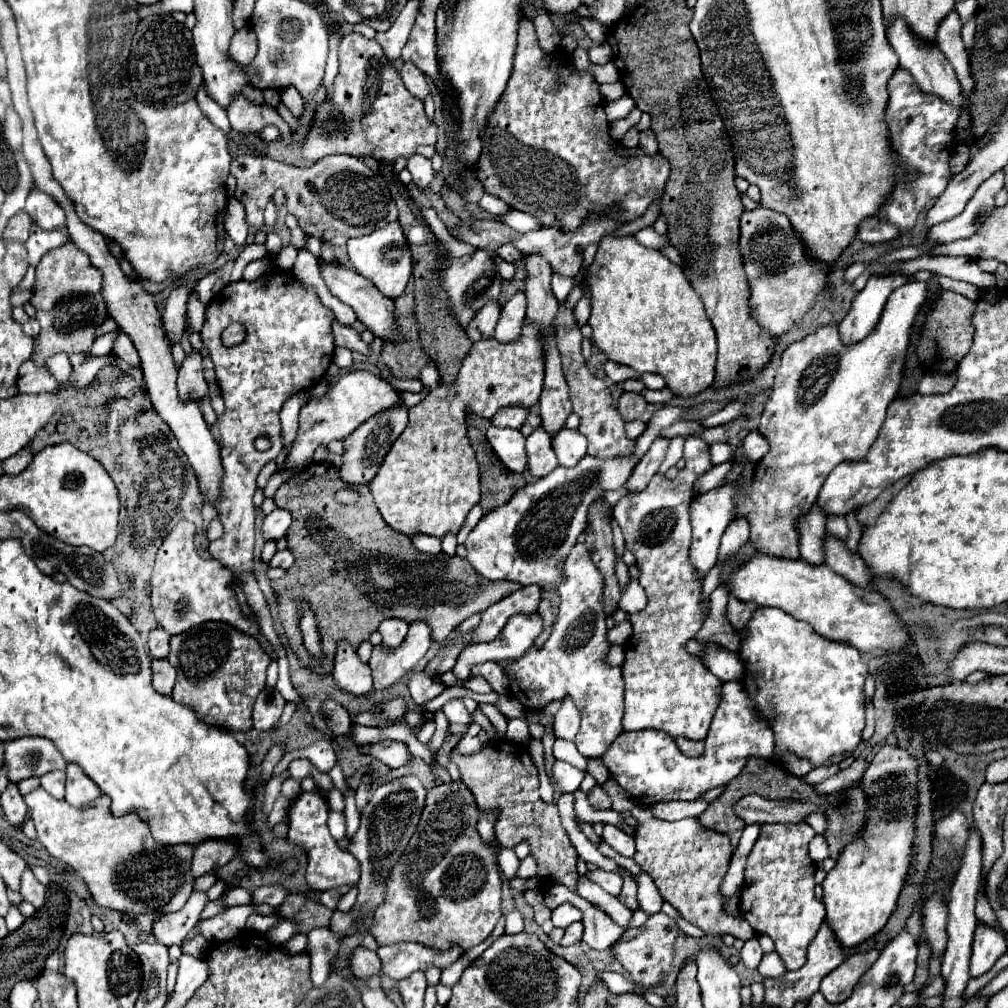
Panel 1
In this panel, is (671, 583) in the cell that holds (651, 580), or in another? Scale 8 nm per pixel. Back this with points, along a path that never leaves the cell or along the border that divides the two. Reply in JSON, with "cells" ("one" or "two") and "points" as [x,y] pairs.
{"cells":"one","points":[[666,589]]}

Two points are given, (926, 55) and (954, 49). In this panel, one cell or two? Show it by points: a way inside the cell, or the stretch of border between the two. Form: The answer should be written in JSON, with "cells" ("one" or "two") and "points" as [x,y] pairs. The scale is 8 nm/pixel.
{"cells":"two","points":[[937,45],[954,67],[958,80],[962,85],[963,97],[966,101]]}

